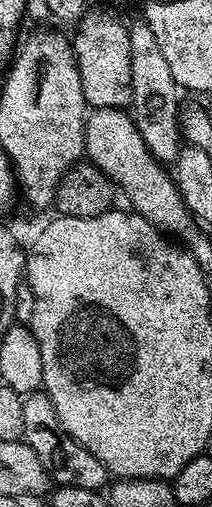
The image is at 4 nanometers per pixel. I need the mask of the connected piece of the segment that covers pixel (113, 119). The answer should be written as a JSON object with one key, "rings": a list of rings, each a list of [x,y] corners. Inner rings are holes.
{"rings":[[[110,108],[93,110],[85,118],[84,151],[87,160],[103,172],[119,190],[121,188],[126,193],[132,203],[131,208],[136,213],[142,215],[161,232],[170,235],[173,235],[172,233],[180,235],[189,233],[194,221],[177,190],[175,180],[169,172],[168,174],[165,172],[167,171],[165,166],[151,155],[144,141],[142,141],[132,117],[125,110]]]}

